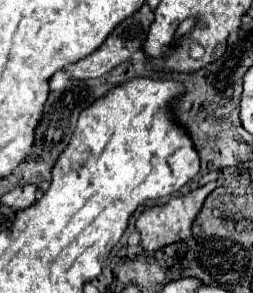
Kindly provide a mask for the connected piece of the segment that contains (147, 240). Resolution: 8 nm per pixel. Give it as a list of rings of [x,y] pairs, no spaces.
[[[209,182],[193,192],[189,192],[187,196],[177,196],[171,198],[167,204],[163,206],[145,206],[145,210],[141,212],[141,216],[137,218],[137,230],[141,234],[141,246],[147,252],[155,252],[167,244],[173,244],[177,240],[187,240],[191,236],[191,224],[193,218],[197,216],[197,212],[201,210],[205,198],[211,194],[211,190],[215,188],[215,182]]]

